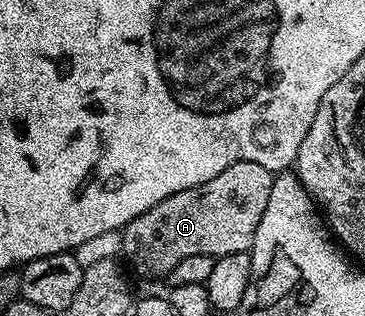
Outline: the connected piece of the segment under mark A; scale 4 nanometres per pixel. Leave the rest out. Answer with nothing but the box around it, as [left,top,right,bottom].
[121,161,274,279]

